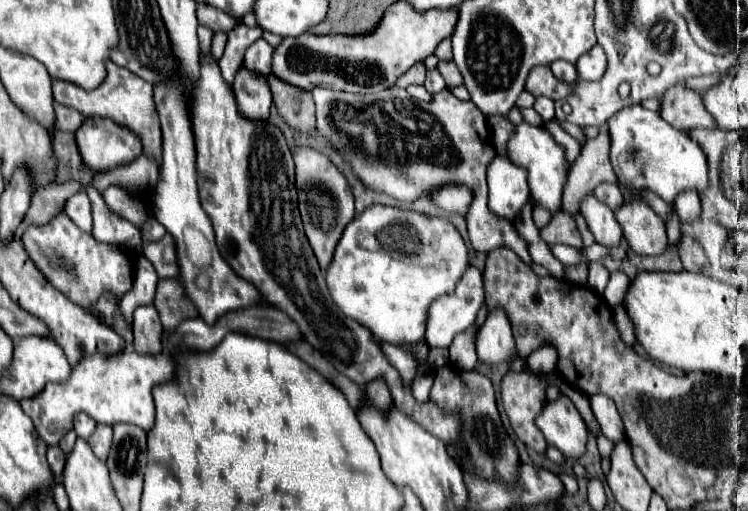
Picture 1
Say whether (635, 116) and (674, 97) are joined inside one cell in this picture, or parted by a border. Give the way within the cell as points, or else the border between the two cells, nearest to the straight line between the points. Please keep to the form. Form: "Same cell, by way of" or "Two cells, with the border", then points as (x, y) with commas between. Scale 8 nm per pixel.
Two cells, with the border (659, 112), (660, 117), (663, 117), (669, 124), (672, 124), (675, 128), (678, 128), (679, 130), (683, 130), (683, 132), (689, 133)

